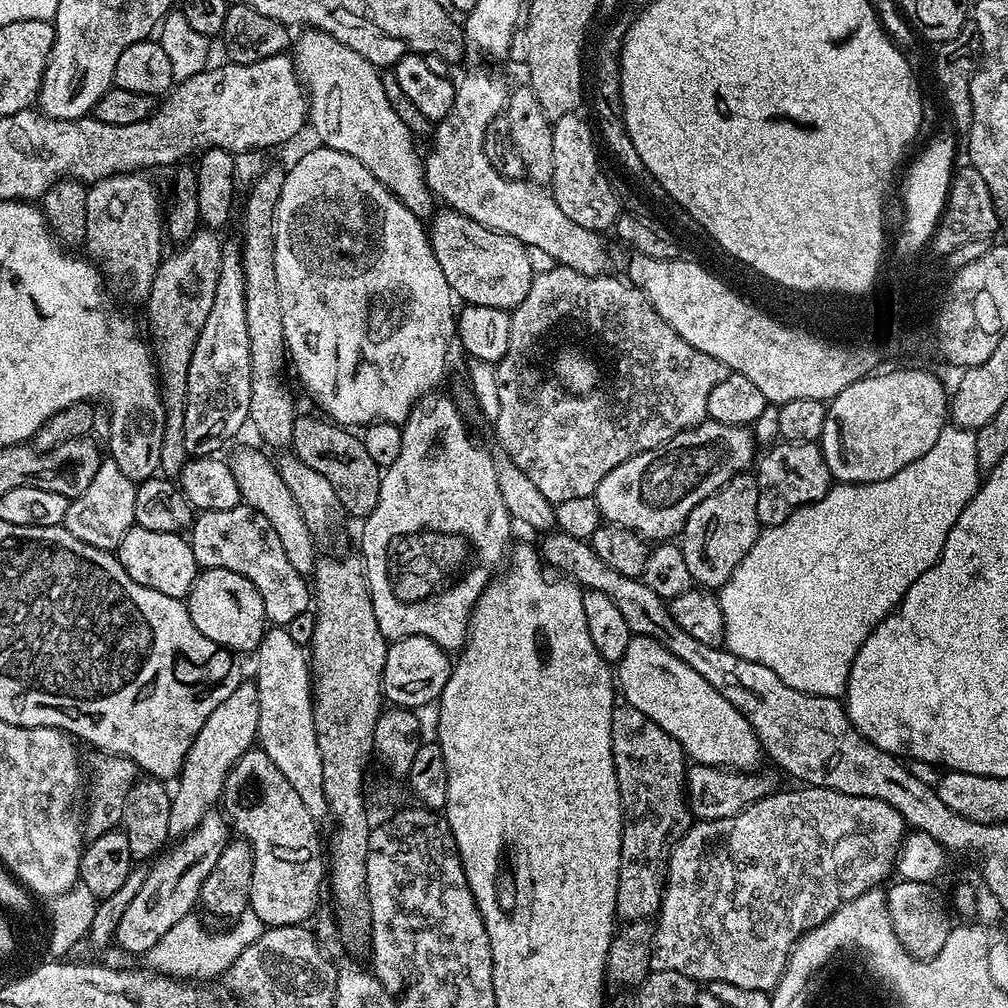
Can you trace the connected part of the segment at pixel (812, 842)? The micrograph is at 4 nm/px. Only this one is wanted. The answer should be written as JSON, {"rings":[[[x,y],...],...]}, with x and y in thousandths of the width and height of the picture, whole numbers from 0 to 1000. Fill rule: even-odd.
{"rings":[[[786,780],[783,786],[767,785],[766,789],[749,794],[732,808],[724,812],[711,813],[696,813],[688,816],[676,833],[670,837],[663,847],[663,860],[659,870],[659,890],[655,893],[653,912],[649,917],[649,932],[647,935],[646,963],[673,963],[681,969],[699,974],[703,977],[723,976],[736,978],[736,982],[756,982],[765,985],[770,975],[776,970],[781,960],[782,948],[786,940],[798,926],[808,923],[836,897],[859,884],[876,878],[875,875],[887,865],[889,846],[899,828],[897,813],[885,800],[879,796],[871,796],[869,792],[855,792],[847,788],[831,788],[831,784],[819,784],[805,780]]]}

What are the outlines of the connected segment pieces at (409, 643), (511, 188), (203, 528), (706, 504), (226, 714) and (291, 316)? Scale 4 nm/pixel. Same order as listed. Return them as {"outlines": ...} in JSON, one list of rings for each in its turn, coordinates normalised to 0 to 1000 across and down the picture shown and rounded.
{"outlines":[[[[404,631],[398,635],[390,635],[385,640],[385,648],[383,649],[383,661],[379,669],[379,690],[386,699],[394,702],[408,702],[417,704],[420,698],[436,695],[438,685],[442,681],[442,677],[448,668],[449,656],[446,654],[445,648],[441,647],[438,641],[435,641],[435,637],[427,637],[427,633],[419,633],[418,631]]],[[[468,71],[460,80],[455,80],[452,83],[452,96],[450,97],[450,105],[446,109],[446,113],[442,113],[440,119],[436,120],[432,124],[431,130],[428,132],[427,140],[429,139],[429,148],[426,149],[425,155],[420,156],[421,160],[421,176],[425,182],[426,188],[429,189],[430,195],[434,199],[441,198],[443,205],[449,210],[455,210],[457,214],[466,216],[470,220],[474,220],[478,224],[482,224],[491,230],[502,232],[506,236],[514,236],[514,240],[518,240],[521,246],[526,244],[534,244],[535,247],[542,248],[553,260],[557,266],[564,266],[565,268],[573,268],[573,272],[581,272],[582,274],[598,274],[604,269],[603,266],[603,250],[599,247],[599,242],[596,231],[586,230],[577,224],[573,224],[565,216],[562,216],[562,212],[558,212],[558,208],[554,208],[554,200],[550,200],[547,189],[541,188],[539,186],[533,185],[527,181],[521,181],[519,178],[507,179],[498,173],[494,173],[494,169],[490,169],[490,165],[486,165],[486,157],[482,157],[482,149],[480,148],[480,134],[482,133],[482,125],[489,119],[490,116],[497,114],[501,110],[502,100],[505,96],[505,88],[500,88],[500,83],[492,75],[487,75],[484,71]]],[[[239,498],[228,506],[198,508],[188,521],[189,528],[188,539],[195,561],[199,564],[232,565],[232,569],[248,573],[248,577],[252,577],[252,585],[260,591],[263,612],[271,620],[284,621],[291,613],[296,613],[296,609],[307,606],[307,578],[300,568],[288,562],[288,554],[284,554],[284,546],[280,546],[276,530],[272,530],[268,518],[264,518],[256,506]]],[[[746,470],[724,474],[704,494],[692,498],[681,514],[679,526],[673,539],[681,554],[688,576],[699,585],[712,585],[728,569],[732,558],[740,554],[744,542],[754,532],[756,521],[752,514],[752,482]]],[[[239,677],[200,716],[200,724],[190,734],[179,769],[174,771],[175,786],[170,787],[168,830],[178,831],[192,823],[196,815],[219,793],[222,776],[232,756],[247,746],[256,734],[256,685],[253,678]]],[[[313,145],[303,155],[294,159],[294,164],[283,170],[279,195],[274,208],[274,235],[272,236],[272,265],[275,272],[276,292],[280,304],[280,327],[283,329],[283,343],[288,361],[294,364],[294,373],[302,380],[302,385],[313,396],[324,416],[338,423],[364,423],[374,419],[400,422],[408,411],[410,403],[421,393],[432,390],[440,373],[440,360],[444,357],[444,344],[450,341],[453,311],[448,310],[450,295],[448,286],[435,264],[435,256],[429,251],[429,239],[425,236],[418,215],[411,213],[390,190],[355,157],[339,153],[330,147]]]]}

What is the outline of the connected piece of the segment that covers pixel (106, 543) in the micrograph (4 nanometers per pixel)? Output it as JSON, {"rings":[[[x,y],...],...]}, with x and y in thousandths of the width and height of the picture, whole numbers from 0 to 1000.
{"rings":[[[110,454],[100,455],[93,470],[93,478],[89,478],[89,482],[85,482],[85,486],[68,499],[63,523],[66,524],[69,530],[73,530],[73,534],[89,542],[114,546],[119,543],[121,534],[135,519],[134,489],[135,480],[129,474],[125,474],[125,470],[121,470],[119,457]]]}

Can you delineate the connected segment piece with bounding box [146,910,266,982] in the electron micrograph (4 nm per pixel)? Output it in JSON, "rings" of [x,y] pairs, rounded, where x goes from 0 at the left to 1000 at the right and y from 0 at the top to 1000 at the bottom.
{"rings":[[[244,904],[229,918],[230,925],[223,929],[213,929],[210,925],[198,925],[197,908],[191,907],[181,911],[181,915],[173,915],[152,940],[145,945],[146,959],[162,966],[174,968],[188,974],[206,974],[209,968],[221,969],[226,959],[248,938],[259,927],[264,918],[256,911],[256,907]]]}

